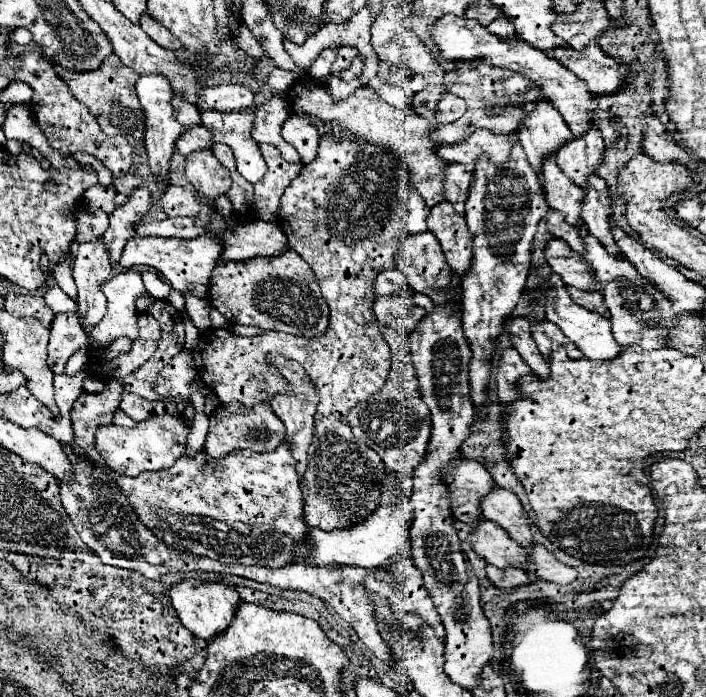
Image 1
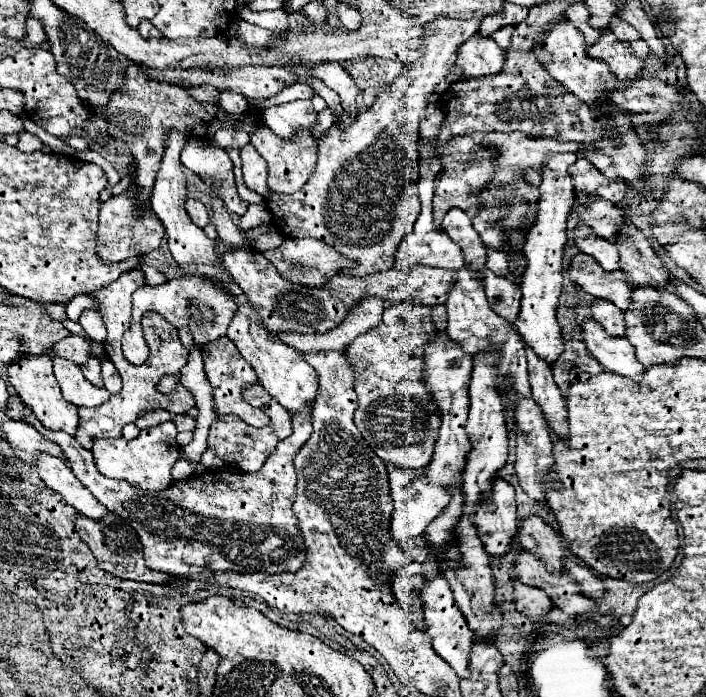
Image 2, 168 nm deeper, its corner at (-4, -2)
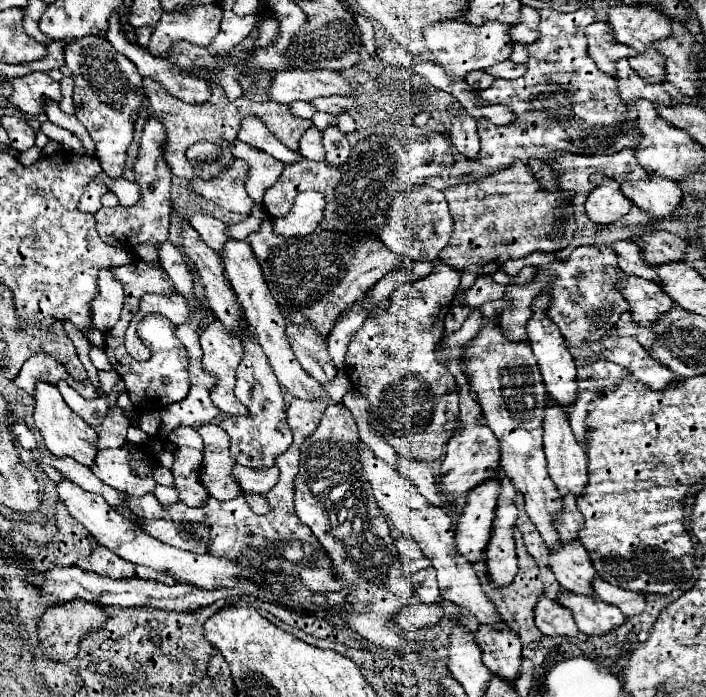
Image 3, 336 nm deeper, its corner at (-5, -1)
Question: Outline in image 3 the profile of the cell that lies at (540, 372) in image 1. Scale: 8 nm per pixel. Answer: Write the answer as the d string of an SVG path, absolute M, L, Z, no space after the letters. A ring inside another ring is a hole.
M548 398L548 406L544 408L544 414L546 414L544 416L544 452L548 458L548 474L562 496L566 494L582 496L588 484L588 456L584 448L576 442L566 414L550 398Z

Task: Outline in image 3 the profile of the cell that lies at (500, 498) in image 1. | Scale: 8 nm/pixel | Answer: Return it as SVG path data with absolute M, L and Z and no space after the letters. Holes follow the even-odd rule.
M580 542L560 544L560 550L550 554L550 570L564 590L594 596L592 582L598 578L598 572Z

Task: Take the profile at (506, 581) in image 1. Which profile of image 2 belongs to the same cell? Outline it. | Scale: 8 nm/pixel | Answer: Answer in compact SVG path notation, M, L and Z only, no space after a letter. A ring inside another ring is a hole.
M519 579L513 581L513 599L515 599L517 611L531 617L531 621L535 621L535 623L541 623L543 615L553 605L543 589L523 585L523 583L519 583Z

